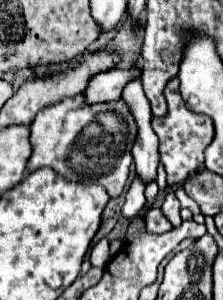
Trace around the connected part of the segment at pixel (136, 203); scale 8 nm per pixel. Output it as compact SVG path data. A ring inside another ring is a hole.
M136 174L134 180L130 182L130 188L126 192L126 202L122 206L122 214L126 218L134 218L138 214L138 210L144 206L146 196L144 196L144 180L140 180L140 176Z

